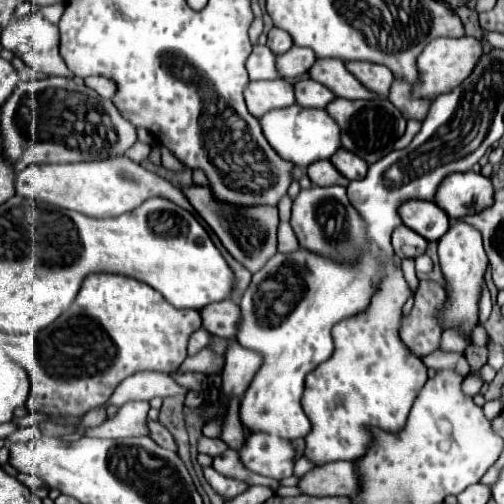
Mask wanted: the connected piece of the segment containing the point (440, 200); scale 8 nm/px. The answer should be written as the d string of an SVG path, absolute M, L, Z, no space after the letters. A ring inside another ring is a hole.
M466 171L466 173L452 173L442 181L434 203L450 217L458 219L470 213L480 213L482 209L490 207L494 197L492 181L482 177L480 173Z

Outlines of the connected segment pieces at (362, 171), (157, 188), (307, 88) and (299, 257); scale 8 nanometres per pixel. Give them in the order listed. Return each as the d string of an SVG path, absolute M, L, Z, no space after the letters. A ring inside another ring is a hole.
M342 147L330 157L330 161L332 161L332 165L334 165L346 179L362 179L362 177L366 177L368 163L362 161L360 157L356 157L354 153L342 149Z
M126 155L110 157L106 161L46 165L46 203L62 209L72 209L88 217L118 217L136 209L150 197L166 197L194 213L192 205L180 189L176 189L156 173L146 171L142 165L132 163Z
M298 79L294 83L294 95L298 105L320 109L324 109L330 103L330 99L334 99L334 95L322 83L316 83L312 79Z
M298 249L290 255L274 255L258 273L254 273L250 287L240 299L240 321L238 321L238 343L246 349L252 349L262 355L262 365L254 375L250 387L246 389L240 401L240 421L250 433L268 433L286 441L294 441L298 437L306 437L310 431L310 421L300 407L300 397L304 391L304 377L324 363L332 351L332 335L330 329L362 309L370 303L372 297L372 279L376 277L376 257L366 255L362 263L348 267L338 265L330 259L314 255L306 249Z

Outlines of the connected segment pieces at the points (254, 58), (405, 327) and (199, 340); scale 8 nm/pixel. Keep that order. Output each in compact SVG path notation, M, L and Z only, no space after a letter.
M256 45L250 53L250 57L246 59L246 71L250 75L250 79L276 79L278 71L276 71L276 57L274 53L264 45Z
M420 279L418 289L414 293L414 309L408 317L402 321L400 337L404 345L416 353L418 357L424 357L438 349L442 327L438 325L436 313L444 301L444 287L436 281Z
M198 329L192 337L190 337L190 349L192 353L198 353L202 347L210 345L210 333L206 333L206 329Z

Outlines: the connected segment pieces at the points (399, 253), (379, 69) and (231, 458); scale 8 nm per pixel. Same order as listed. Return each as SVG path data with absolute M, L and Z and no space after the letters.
M398 225L392 231L392 247L396 257L404 259L404 257L420 257L426 253L426 239L420 237L418 233L414 233L412 229L408 229L406 225Z
M350 61L346 63L346 69L372 93L378 97L388 97L390 85L394 81L394 75L384 65L374 65L366 61Z
M228 449L222 457L216 457L214 459L214 465L212 465L218 473L226 475L226 477L234 477L234 479L246 479L246 475L242 473L240 469L240 457L234 449Z

